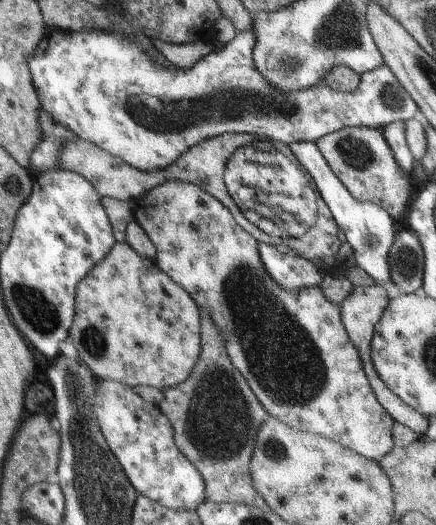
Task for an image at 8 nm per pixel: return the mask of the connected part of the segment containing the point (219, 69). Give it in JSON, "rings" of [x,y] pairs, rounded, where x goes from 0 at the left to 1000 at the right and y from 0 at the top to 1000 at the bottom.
{"rings":[[[108,51],[103,70],[69,107],[67,130],[103,213],[122,219],[179,263],[220,274],[323,328],[376,322],[440,278],[509,255],[564,251],[665,276],[722,270],[791,242],[876,248],[901,230],[931,232],[945,227],[959,211],[954,194],[885,122],[846,141],[826,143],[823,164],[810,175],[778,175],[729,162],[654,179],[628,168],[585,130],[583,84],[585,61],[578,51],[567,61],[541,65],[532,78],[516,82],[500,97],[489,95],[422,137],[385,116],[381,126],[372,126],[337,107],[296,76],[287,57],[275,65],[273,57],[165,61]]]}

